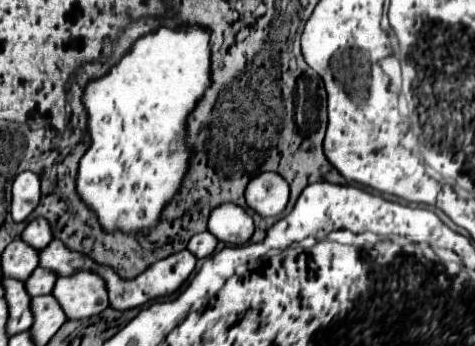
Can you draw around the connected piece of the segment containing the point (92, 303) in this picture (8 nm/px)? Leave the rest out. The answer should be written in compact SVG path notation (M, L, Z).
M78 270L70 278L58 278L52 290L68 320L90 318L108 308L106 286L94 272Z

